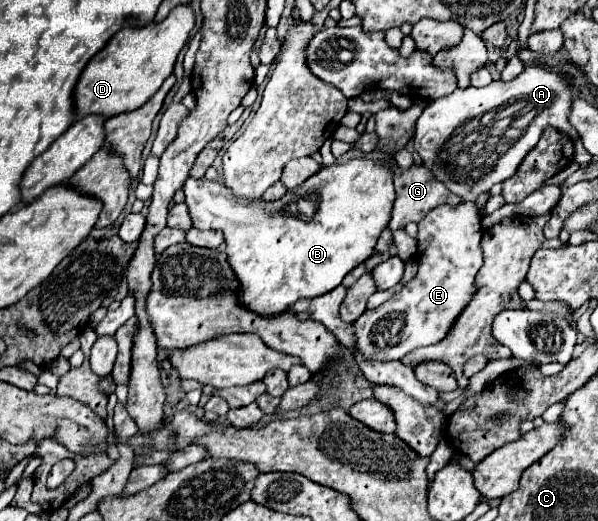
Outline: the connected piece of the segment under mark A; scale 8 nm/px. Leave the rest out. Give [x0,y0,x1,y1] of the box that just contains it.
[413,63,579,201]

